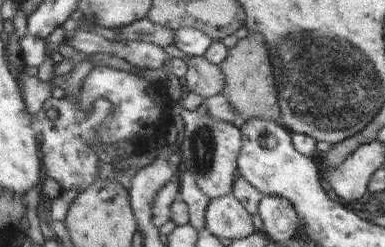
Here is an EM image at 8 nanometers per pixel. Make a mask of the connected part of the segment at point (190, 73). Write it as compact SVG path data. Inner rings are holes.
M191 56L186 63L188 69L182 79L185 91L196 93L203 99L220 93L224 86L224 75L219 66L205 56Z

